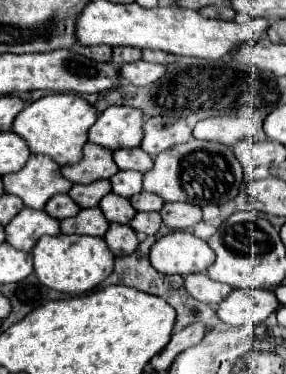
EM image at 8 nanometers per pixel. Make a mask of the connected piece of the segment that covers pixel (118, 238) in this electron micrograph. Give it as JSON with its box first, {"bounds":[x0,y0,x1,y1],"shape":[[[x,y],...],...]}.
{"bounds":[104,223,138,257],"shape":[[[112,223],[110,229],[104,235],[108,247],[112,249],[112,253],[116,257],[124,257],[134,253],[134,249],[138,247],[138,237],[136,233],[130,229],[130,225],[120,225],[120,223]]]}

